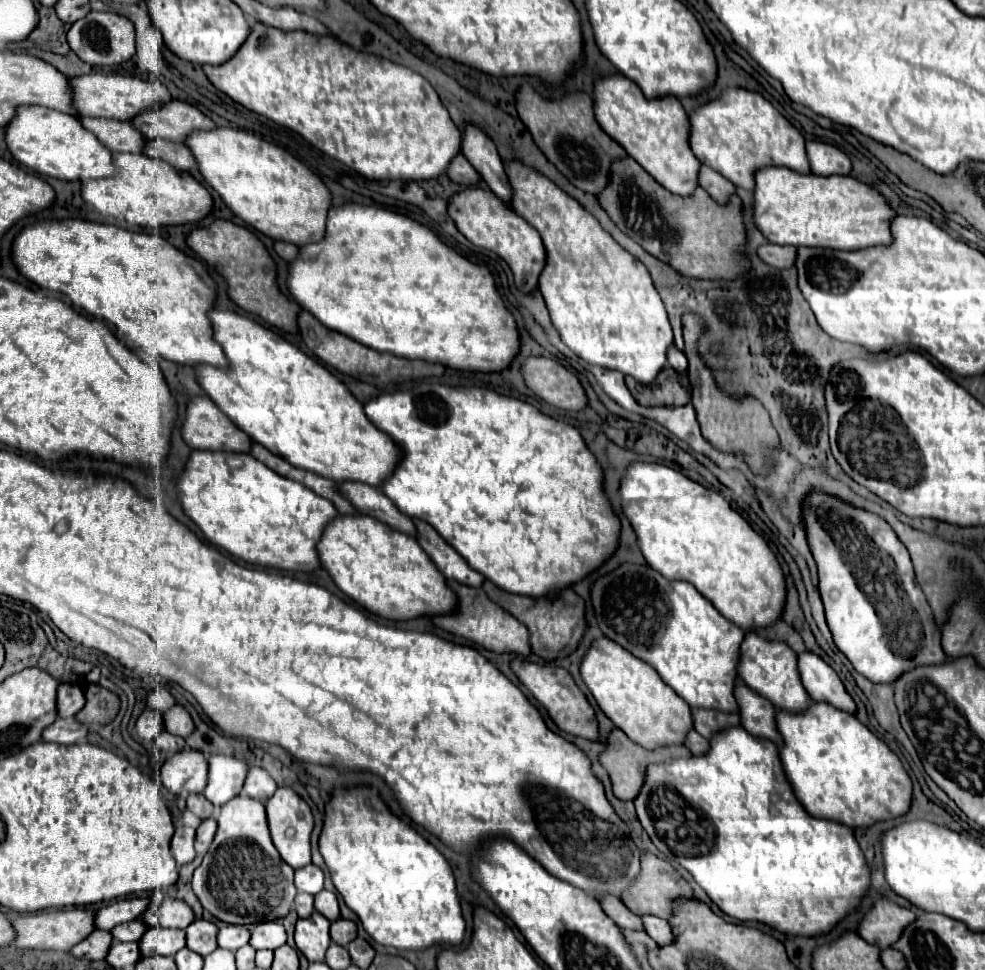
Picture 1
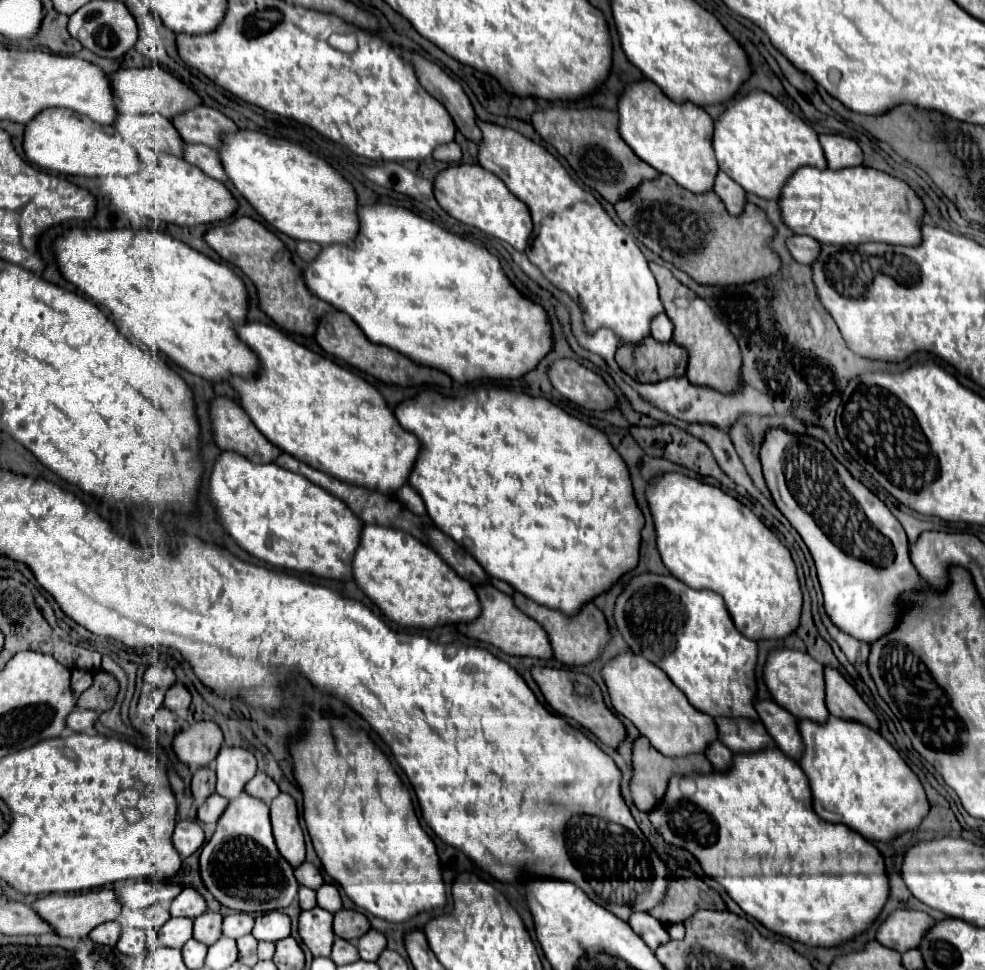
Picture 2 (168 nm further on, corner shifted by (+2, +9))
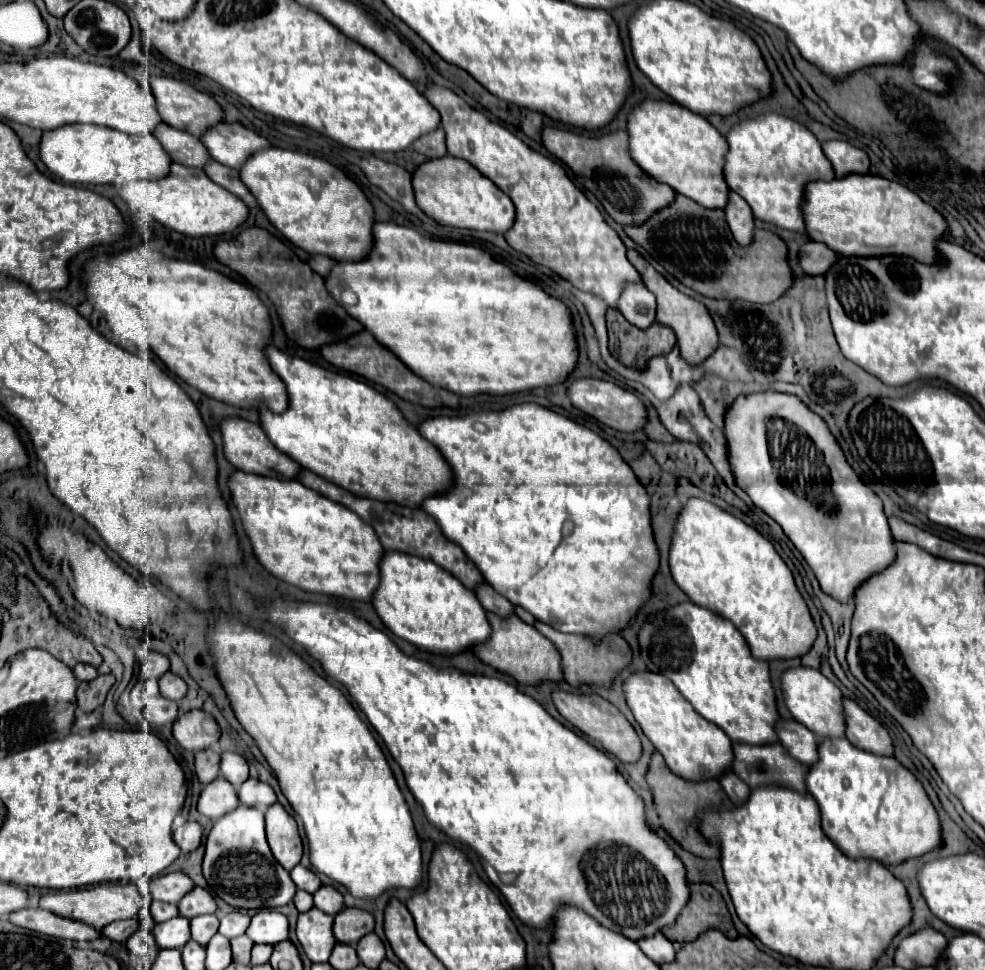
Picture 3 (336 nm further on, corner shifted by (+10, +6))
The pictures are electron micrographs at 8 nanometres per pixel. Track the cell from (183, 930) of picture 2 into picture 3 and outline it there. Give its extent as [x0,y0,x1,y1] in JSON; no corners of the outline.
[154,916,190,948]

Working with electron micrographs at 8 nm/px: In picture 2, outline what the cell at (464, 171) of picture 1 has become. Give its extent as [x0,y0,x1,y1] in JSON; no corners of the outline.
[432,141,462,163]

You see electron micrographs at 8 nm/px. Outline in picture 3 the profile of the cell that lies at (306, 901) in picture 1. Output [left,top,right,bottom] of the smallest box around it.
[294,890,314,912]

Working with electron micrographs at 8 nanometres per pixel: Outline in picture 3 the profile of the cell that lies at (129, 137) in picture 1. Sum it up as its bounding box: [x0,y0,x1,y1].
[154,122,210,166]

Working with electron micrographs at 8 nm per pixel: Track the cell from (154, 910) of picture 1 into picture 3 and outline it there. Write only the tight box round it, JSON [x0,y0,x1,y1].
[178,888,216,918]

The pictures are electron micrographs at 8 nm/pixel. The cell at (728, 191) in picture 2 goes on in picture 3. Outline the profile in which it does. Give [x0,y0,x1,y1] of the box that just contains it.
[724,192,754,246]

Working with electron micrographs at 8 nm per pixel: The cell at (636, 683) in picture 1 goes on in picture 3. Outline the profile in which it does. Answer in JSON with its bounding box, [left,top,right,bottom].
[622,672,732,780]

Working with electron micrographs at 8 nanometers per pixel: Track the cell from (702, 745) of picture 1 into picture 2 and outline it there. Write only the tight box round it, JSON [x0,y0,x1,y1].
[706,741,734,769]

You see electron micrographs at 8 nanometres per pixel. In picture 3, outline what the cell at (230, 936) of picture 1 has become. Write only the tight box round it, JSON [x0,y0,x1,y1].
[220,912,250,938]

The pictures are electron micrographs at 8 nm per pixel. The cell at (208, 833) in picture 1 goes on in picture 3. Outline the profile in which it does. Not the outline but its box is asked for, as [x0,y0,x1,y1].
[196,778,238,822]

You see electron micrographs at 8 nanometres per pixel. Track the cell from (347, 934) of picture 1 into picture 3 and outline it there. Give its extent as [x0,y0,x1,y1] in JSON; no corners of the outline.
[332,908,374,946]

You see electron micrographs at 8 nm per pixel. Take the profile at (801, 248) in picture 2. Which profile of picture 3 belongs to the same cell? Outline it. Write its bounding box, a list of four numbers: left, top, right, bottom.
[798,242,836,276]

